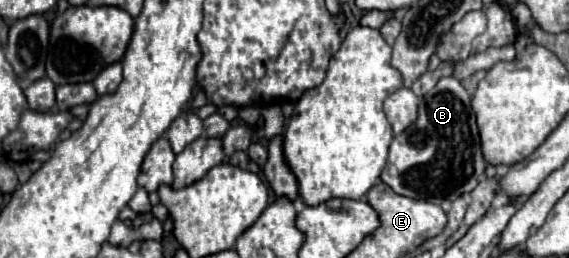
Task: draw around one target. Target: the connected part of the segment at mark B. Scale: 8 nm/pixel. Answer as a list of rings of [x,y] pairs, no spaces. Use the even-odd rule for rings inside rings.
[[[455,76],[441,78],[435,88],[423,96],[419,104],[419,118],[405,132],[393,138],[389,146],[389,164],[395,166],[395,170],[383,170],[381,180],[391,186],[393,192],[407,198],[427,202],[433,202],[437,198],[455,200],[461,194],[471,192],[479,184],[479,176],[481,172],[485,172],[485,158],[481,158],[481,142],[475,124],[475,114],[471,110],[471,98]]]

